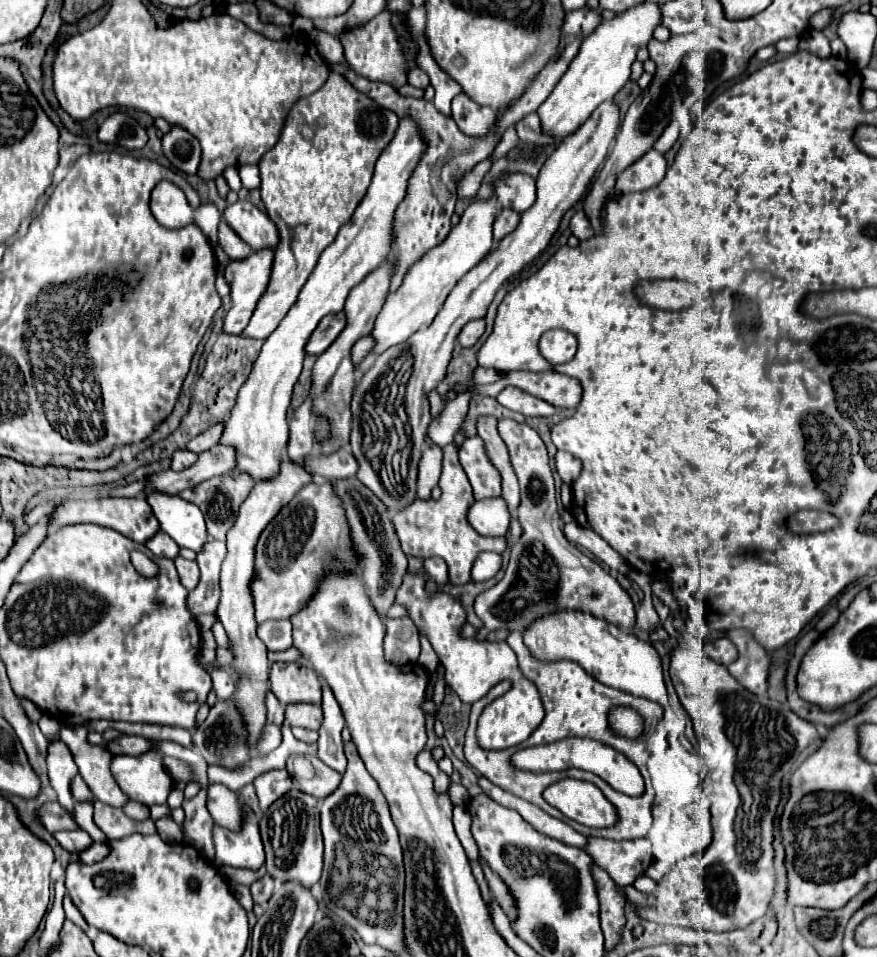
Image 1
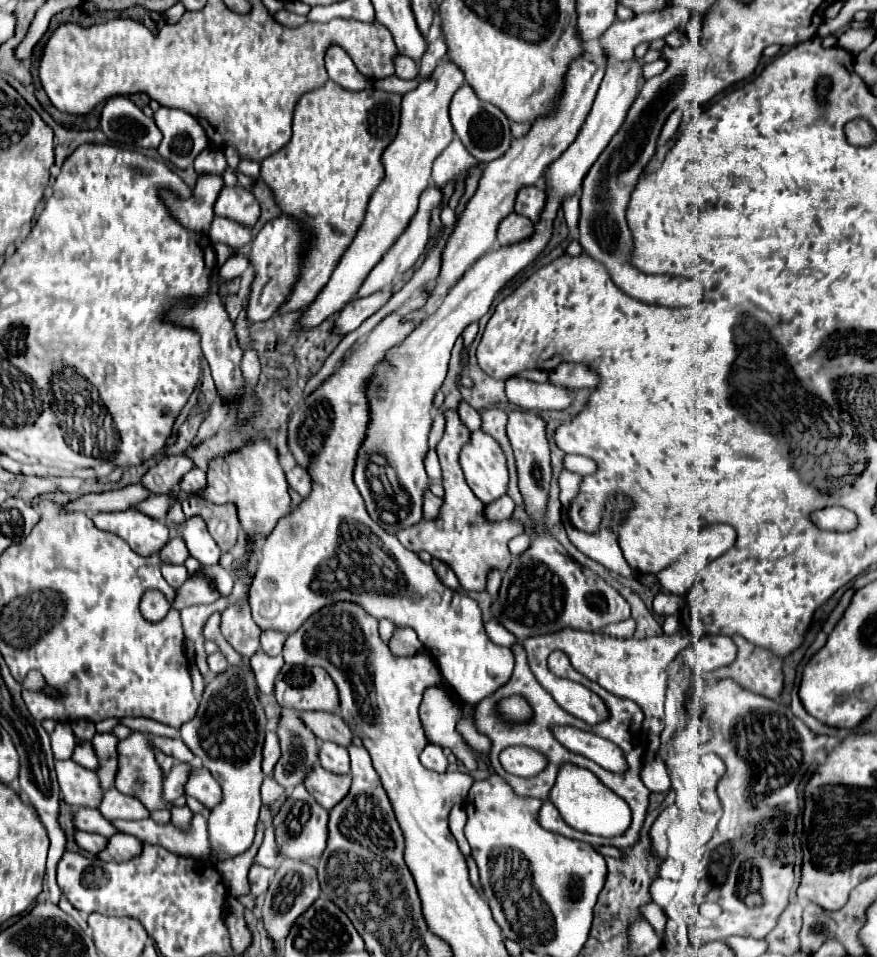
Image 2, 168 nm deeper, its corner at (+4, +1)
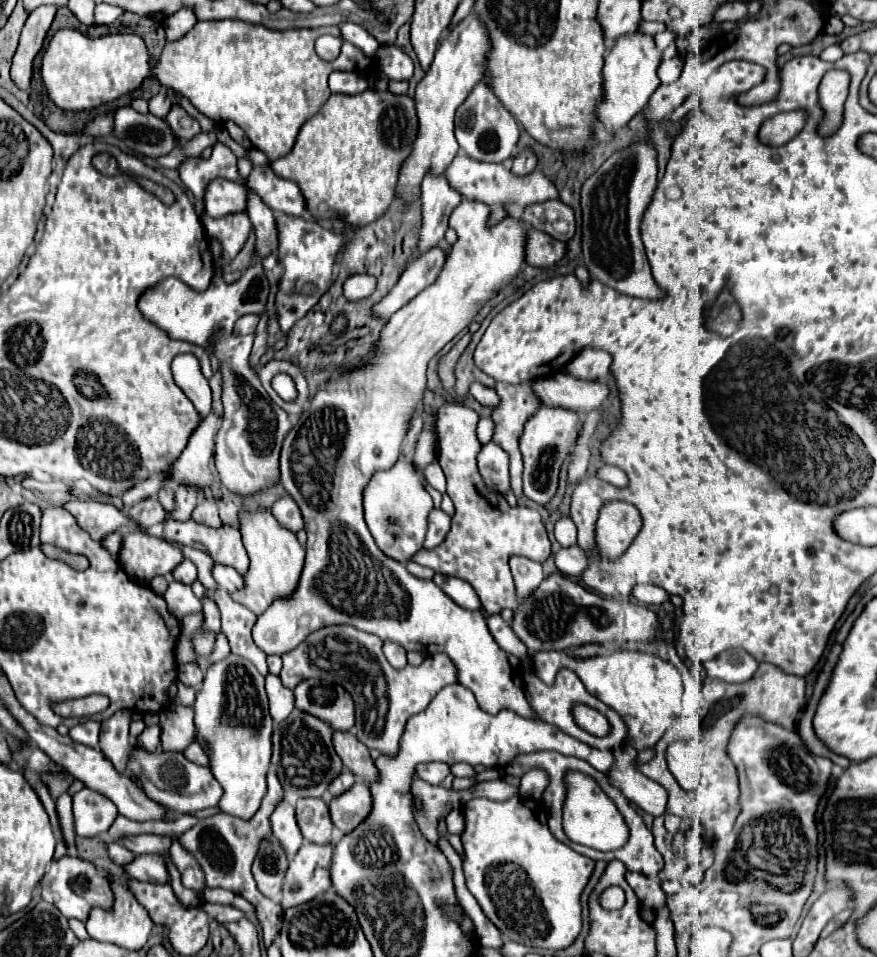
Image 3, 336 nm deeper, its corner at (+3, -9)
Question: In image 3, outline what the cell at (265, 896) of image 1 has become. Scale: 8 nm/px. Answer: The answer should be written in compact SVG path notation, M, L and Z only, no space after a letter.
M274 838L270 842L262 842L252 866L252 874L258 884L258 890L266 898L274 898L280 892L286 868L288 868L288 858L282 852L280 844Z

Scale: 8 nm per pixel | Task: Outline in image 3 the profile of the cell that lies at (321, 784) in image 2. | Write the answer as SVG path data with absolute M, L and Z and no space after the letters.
M358 780L350 790L346 790L342 796L334 796L328 800L330 816L334 826L340 832L350 832L356 828L370 812L370 790L362 780Z

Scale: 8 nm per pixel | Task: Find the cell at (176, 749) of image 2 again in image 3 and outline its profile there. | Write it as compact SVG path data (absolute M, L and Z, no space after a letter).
M192 742L192 744L184 750L184 756L186 756L190 762L194 762L194 764L200 764L200 766L206 766L206 764L208 764L206 752L204 752L196 742Z

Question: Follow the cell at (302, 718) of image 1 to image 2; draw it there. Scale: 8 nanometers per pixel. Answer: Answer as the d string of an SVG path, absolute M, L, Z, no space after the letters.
M303 712L305 724L317 734L319 740L331 740L339 746L349 748L353 742L353 732L347 726L347 722L339 714L329 714L329 712Z

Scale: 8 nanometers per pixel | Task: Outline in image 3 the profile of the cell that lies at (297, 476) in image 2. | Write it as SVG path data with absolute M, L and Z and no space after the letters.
M282 496L278 502L274 502L272 506L272 512L276 516L276 520L286 526L288 530L292 532L298 532L300 528L304 528L304 520L302 520L302 514L300 514L300 508L298 504L294 502L292 496Z

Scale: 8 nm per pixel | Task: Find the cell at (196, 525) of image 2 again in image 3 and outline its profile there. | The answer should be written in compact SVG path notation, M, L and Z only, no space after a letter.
M214 562L210 570L212 570L212 576L214 576L214 580L218 582L218 586L222 586L224 590L228 590L230 594L236 592L238 588L242 588L242 576L240 576L234 568L222 566L222 564Z

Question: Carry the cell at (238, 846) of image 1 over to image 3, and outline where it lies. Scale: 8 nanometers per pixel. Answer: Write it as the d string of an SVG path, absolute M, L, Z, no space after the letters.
M228 656L226 660L212 664L206 670L204 682L196 692L194 702L194 724L196 724L196 742L206 750L210 760L210 772L224 790L224 796L218 802L218 808L224 814L250 820L266 796L266 772L272 756L272 716L268 712L268 698L264 690L264 676L250 664L250 660L240 656Z

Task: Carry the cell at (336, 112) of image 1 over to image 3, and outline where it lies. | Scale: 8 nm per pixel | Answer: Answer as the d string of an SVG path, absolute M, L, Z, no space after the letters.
M378 90L356 96L332 94L320 112L304 122L290 154L270 166L276 176L300 186L306 210L314 218L334 212L350 230L358 230L378 220L392 204L398 170L410 154L416 130L418 120L410 96Z

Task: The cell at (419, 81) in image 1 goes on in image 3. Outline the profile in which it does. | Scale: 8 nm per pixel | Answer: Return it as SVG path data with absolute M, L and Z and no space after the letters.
M386 44L378 48L376 64L390 80L410 80L414 72L412 60L394 44Z

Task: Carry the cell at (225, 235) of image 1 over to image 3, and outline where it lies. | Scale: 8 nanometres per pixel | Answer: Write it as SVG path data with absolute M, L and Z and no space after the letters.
M230 214L224 218L202 216L202 224L206 228L206 234L218 240L222 244L222 252L230 258L234 258L244 248L252 230L252 224L244 214Z

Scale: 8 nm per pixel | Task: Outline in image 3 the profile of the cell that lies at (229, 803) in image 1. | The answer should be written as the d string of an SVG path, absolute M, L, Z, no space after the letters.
M132 750L128 770L126 774L136 774L138 780L144 786L146 796L150 800L164 804L168 808L174 808L182 814L192 812L192 810L204 810L204 808L214 808L218 806L218 800L222 798L222 788L214 780L214 776L208 772L208 768L196 766L184 758L182 752L144 752L144 750Z

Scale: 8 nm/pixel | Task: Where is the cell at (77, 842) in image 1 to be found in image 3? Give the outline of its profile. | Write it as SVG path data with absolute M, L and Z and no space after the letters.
M110 842L110 844L106 844L106 850L108 850L108 856L110 856L110 860L112 862L116 862L116 864L128 864L132 858L134 858L134 854L130 852L130 850L126 850L122 844L118 844L118 842Z

